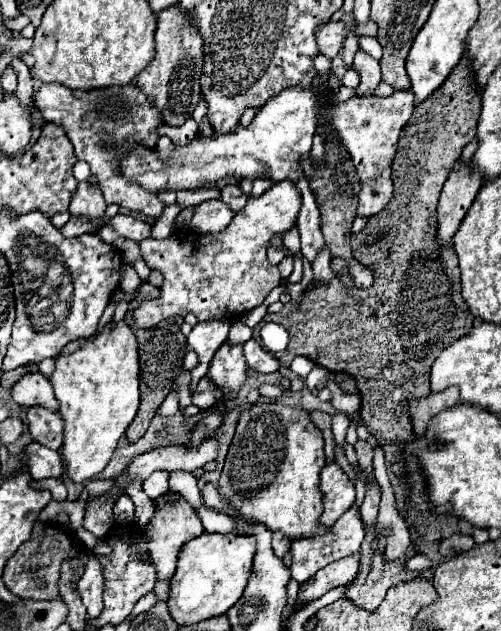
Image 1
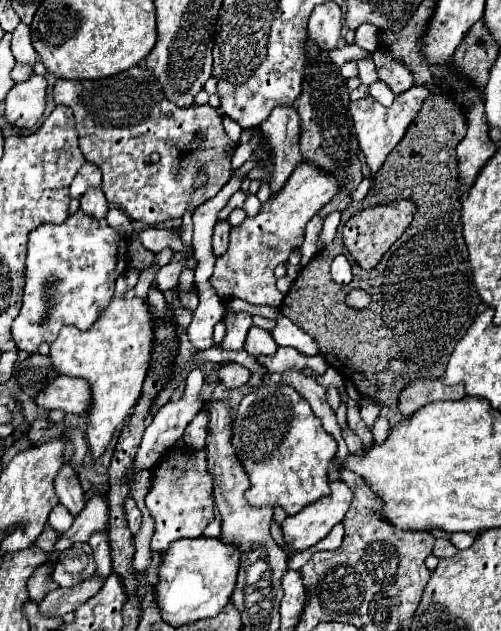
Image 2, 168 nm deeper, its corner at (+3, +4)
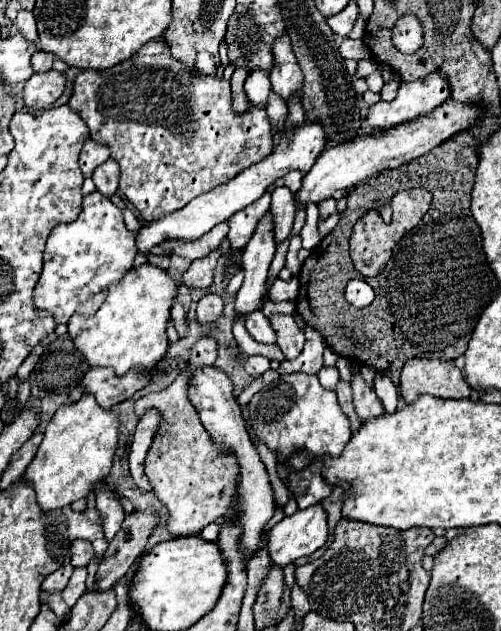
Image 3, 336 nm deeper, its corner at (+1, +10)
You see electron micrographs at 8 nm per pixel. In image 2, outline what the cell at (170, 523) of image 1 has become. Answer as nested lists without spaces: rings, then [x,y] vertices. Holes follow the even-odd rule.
[[[171,446],[151,470],[151,490],[145,504],[155,518],[155,534],[151,550],[167,552],[169,544],[189,536],[203,536],[205,526],[215,518],[213,506],[213,478],[207,470],[205,448],[191,450],[187,446]]]

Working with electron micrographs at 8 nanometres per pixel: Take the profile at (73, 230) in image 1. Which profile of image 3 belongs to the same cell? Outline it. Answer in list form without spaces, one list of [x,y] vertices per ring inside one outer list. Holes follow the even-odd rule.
[[[111,158],[107,162],[103,162],[103,166],[99,166],[95,172],[93,172],[93,182],[95,182],[95,188],[105,196],[105,198],[111,198],[117,190],[117,180],[119,180],[119,166],[117,162],[113,162]]]

